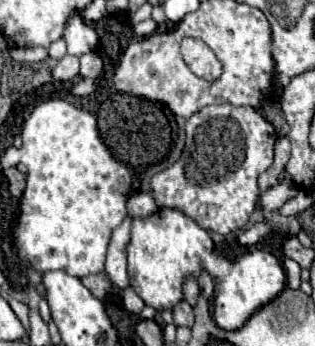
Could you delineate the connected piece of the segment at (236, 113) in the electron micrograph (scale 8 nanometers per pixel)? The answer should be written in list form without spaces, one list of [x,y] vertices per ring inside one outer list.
[[[206,106],[186,120],[186,146],[178,162],[152,176],[150,188],[160,208],[180,210],[200,228],[228,234],[246,226],[256,208],[256,178],[272,164],[276,132],[254,108]]]

